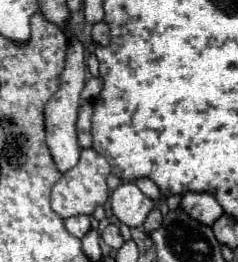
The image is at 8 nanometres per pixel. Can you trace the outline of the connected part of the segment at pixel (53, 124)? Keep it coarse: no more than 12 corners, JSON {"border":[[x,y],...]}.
{"border":[[68,41],[60,89],[46,103],[46,143],[62,173],[80,157],[76,117],[84,47]]}

